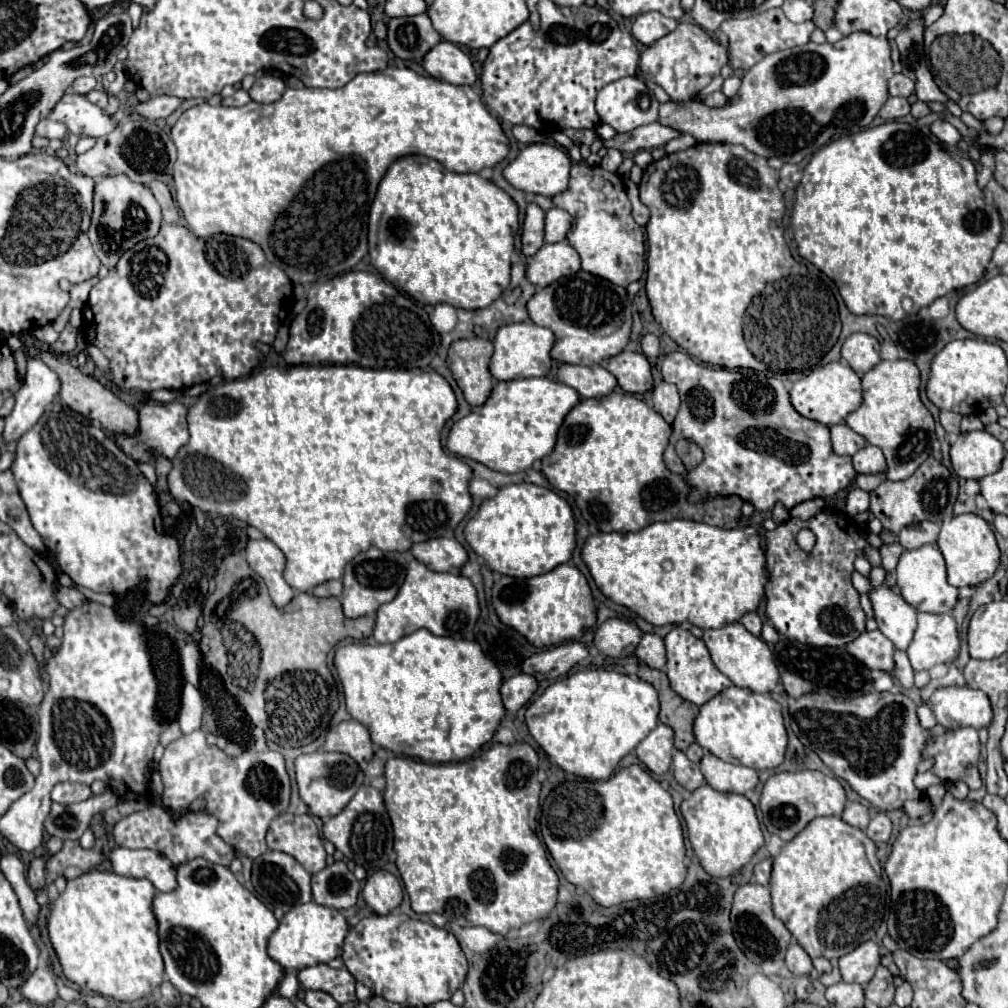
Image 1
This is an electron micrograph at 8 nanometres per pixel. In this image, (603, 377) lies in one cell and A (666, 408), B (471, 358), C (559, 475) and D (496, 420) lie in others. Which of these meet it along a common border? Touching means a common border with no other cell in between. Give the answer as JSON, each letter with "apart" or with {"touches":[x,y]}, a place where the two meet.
{"A":"apart","B":"apart","C":{"touches":[601,396]},"D":{"touches":[569,386]}}

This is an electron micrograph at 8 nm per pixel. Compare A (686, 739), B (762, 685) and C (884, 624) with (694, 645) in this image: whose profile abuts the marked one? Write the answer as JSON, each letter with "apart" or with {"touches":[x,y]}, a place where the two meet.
{"A":{"touches":[675,691]},"B":{"touches":[715,665]},"C":"apart"}

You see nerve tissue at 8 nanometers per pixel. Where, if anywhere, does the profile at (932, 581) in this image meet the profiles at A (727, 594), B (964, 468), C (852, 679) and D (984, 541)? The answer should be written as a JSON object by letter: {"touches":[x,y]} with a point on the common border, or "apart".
{"A":"apart","B":"apart","C":"apart","D":{"touches":[945,568]}}

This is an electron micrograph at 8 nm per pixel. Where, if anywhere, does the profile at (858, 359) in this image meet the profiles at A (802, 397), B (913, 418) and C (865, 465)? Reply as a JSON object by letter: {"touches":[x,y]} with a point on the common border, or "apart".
{"A":{"touches":[850,367]},"B":{"touches":[871,368]},"C":"apart"}

